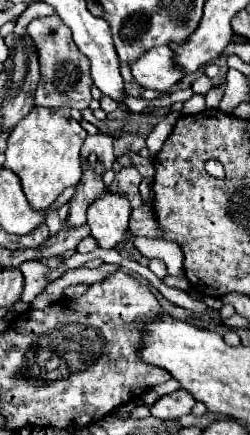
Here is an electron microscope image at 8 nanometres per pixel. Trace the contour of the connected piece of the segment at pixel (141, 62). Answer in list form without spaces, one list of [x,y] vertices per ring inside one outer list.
[[[169,46],[149,48],[131,64],[131,74],[139,86],[165,92],[181,80],[181,72],[173,64],[173,52]]]

